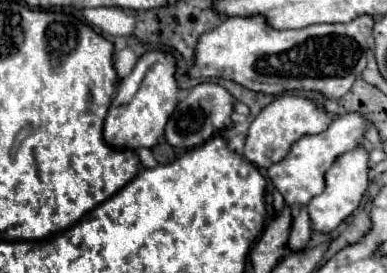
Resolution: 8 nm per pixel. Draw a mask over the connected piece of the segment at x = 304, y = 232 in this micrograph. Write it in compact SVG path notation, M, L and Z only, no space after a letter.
M302 208L300 212L294 214L294 220L292 220L292 230L290 230L290 240L288 240L288 246L296 252L296 250L304 250L308 240L310 240L310 216L308 216L308 210Z

